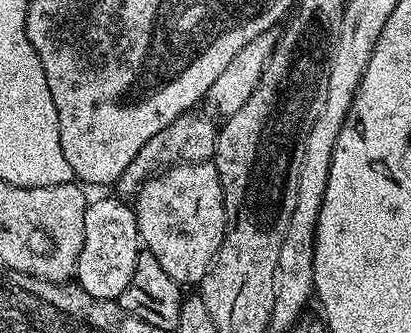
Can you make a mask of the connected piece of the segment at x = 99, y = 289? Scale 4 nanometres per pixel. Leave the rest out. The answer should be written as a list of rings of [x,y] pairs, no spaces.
[[[98,198],[95,202],[93,199],[84,212],[84,244],[78,257],[76,282],[93,298],[118,299],[124,288],[128,288],[138,259],[140,239],[136,216],[127,203],[125,206],[117,202],[122,200],[114,198]]]

